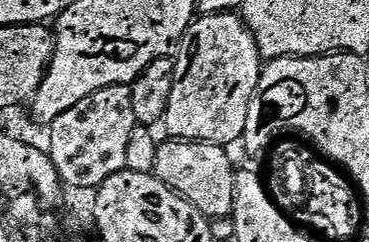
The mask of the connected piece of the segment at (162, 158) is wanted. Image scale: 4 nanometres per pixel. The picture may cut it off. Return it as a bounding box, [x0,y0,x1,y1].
[156,139,235,214]

